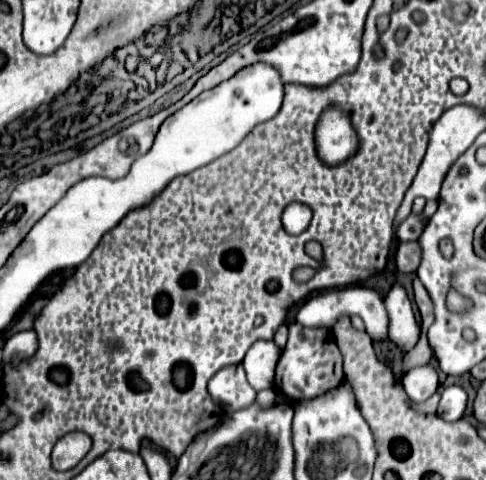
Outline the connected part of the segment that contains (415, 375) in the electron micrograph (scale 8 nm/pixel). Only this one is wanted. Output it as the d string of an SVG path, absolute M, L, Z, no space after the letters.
M430 365L414 367L402 377L404 389L410 399L430 399L438 389L438 373Z

